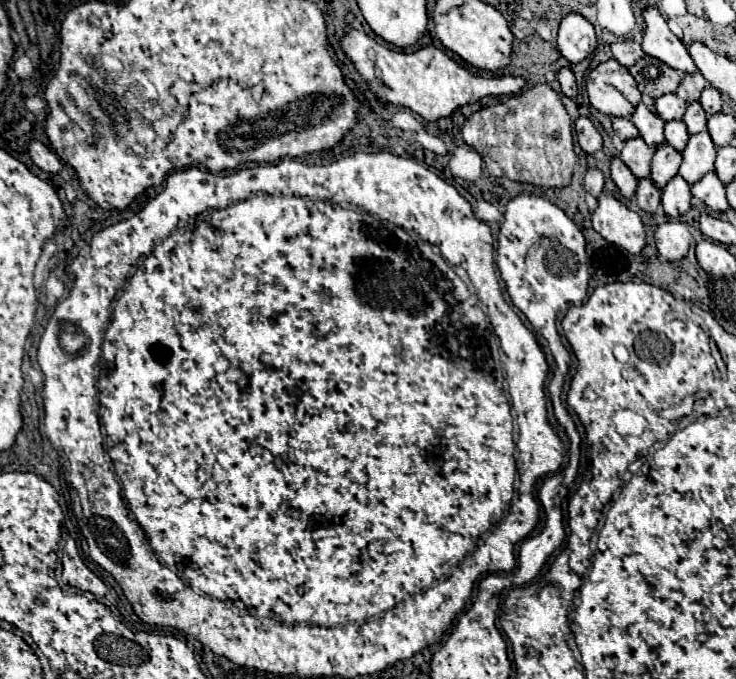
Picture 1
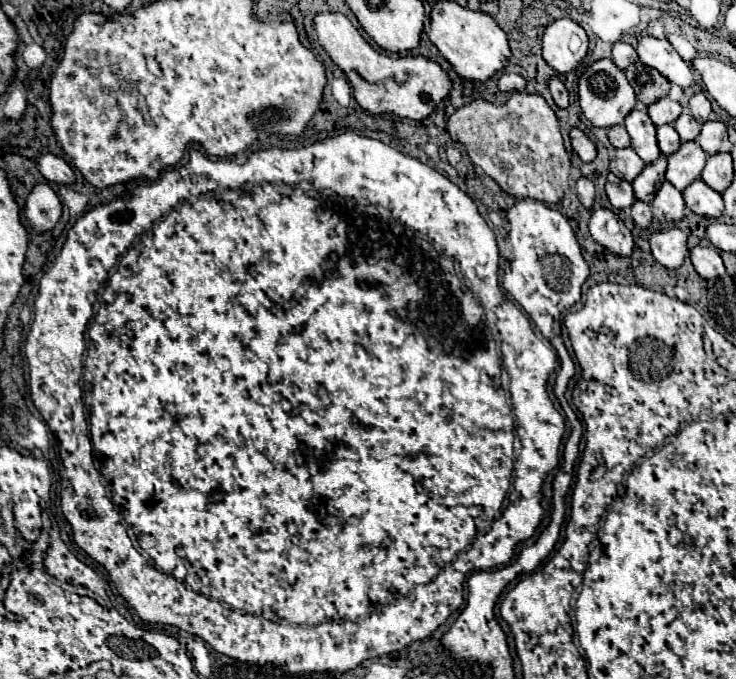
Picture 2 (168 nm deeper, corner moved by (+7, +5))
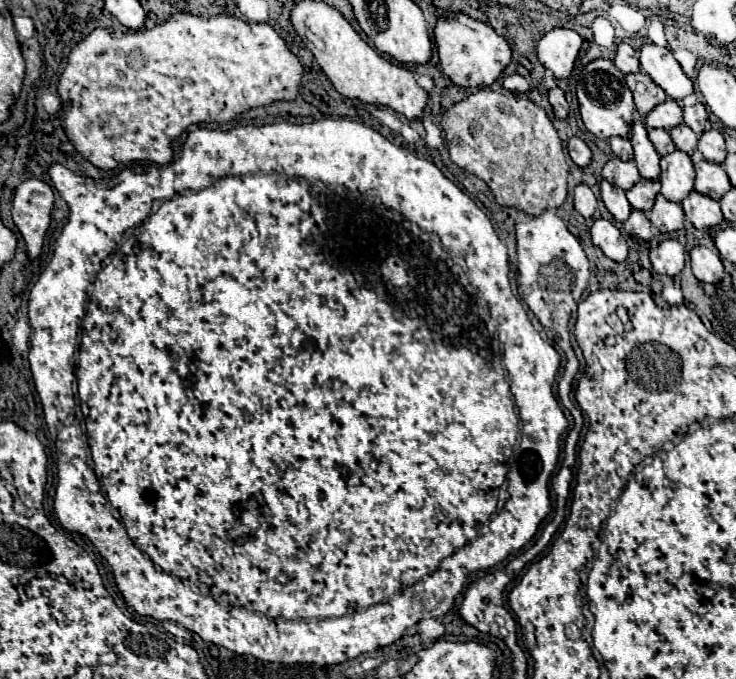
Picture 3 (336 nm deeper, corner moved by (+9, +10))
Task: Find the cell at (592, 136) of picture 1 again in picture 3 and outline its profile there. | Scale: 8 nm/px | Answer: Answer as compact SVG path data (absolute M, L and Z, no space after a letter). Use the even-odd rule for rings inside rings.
M570 137L570 141L568 141L568 155L578 167L588 167L590 159L592 159L592 153L590 153L588 145L582 139L578 139L578 137Z

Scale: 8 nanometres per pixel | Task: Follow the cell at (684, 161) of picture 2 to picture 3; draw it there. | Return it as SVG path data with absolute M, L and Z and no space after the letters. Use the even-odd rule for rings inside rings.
M674 151L670 155L664 155L660 159L660 167L662 167L662 175L660 175L660 185L662 185L662 195L668 201L676 201L680 203L684 197L688 197L688 193L694 187L694 165L692 159L682 153L682 151Z

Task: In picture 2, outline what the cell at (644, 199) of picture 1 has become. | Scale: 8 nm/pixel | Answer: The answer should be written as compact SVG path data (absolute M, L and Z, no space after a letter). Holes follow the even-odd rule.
M636 200L636 202L632 204L632 218L634 218L634 222L636 222L638 226L642 226L642 228L650 226L650 222L652 222L650 204L648 204L648 202L642 202L642 200Z

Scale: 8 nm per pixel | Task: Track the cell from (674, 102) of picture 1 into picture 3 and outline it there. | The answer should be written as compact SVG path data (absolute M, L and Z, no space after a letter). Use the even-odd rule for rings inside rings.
M670 99L652 109L652 113L648 113L646 117L646 127L658 127L664 131L670 131L680 123L682 123L682 109L678 103Z

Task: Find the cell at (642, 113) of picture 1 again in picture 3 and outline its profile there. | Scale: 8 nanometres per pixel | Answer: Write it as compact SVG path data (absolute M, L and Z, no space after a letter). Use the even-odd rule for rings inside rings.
M640 121L632 123L630 141L632 141L632 147L634 147L634 161L638 165L642 179L656 181L660 177L660 155L656 153L654 145L650 143L648 131Z

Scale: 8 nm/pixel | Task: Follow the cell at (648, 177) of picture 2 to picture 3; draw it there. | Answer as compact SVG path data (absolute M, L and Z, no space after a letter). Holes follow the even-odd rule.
M642 179L632 189L626 191L626 197L628 197L628 203L632 209L640 209L640 211L648 213L648 211L652 211L652 205L654 205L658 191L660 191L660 181Z

